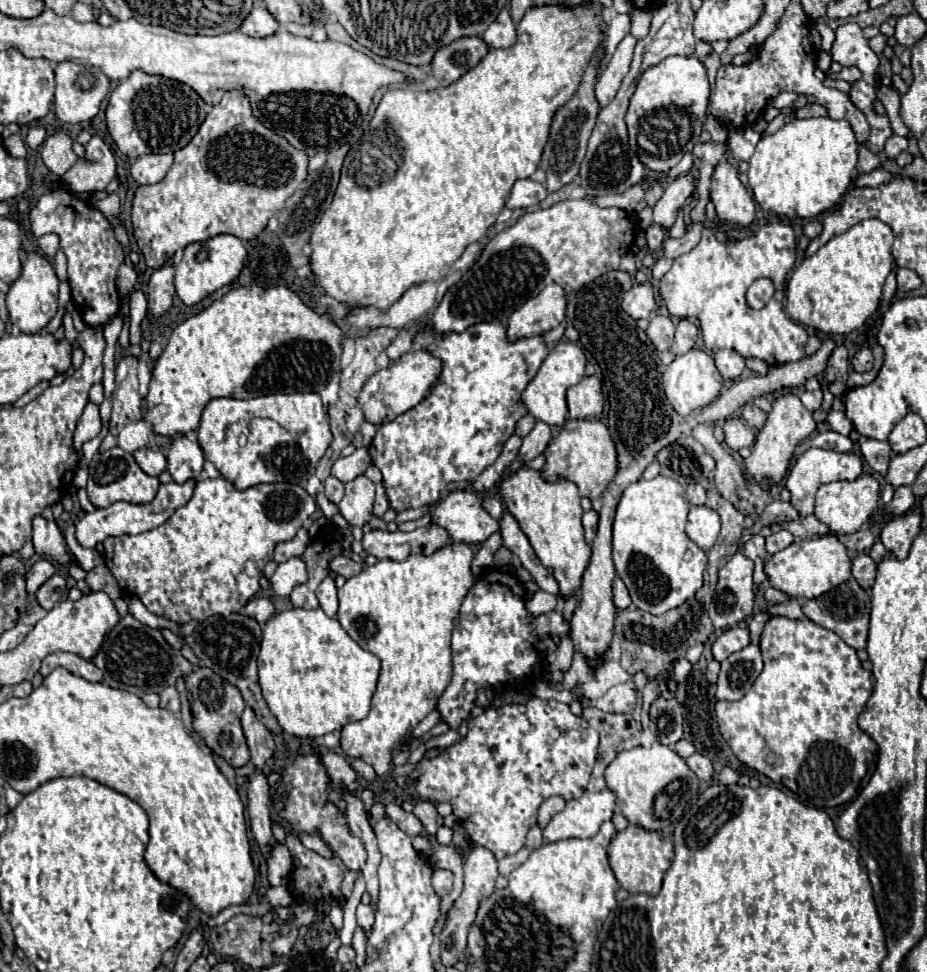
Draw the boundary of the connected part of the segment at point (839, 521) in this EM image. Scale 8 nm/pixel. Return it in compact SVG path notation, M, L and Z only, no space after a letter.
M862 474L860 478L856 478L852 482L840 480L840 482L830 482L830 484L820 486L816 492L814 516L820 522L824 522L830 528L830 532L834 532L834 534L854 534L874 514L874 510L878 508L878 500L880 500L878 482L870 474Z

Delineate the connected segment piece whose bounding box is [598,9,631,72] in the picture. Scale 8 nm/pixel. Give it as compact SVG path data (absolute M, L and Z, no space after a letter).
M603 9L602 15L606 23L606 44L604 44L602 56L600 56L600 68L598 68L600 72L604 70L608 58L614 54L616 46L630 33L631 28L631 20L627 14L615 15L614 9Z

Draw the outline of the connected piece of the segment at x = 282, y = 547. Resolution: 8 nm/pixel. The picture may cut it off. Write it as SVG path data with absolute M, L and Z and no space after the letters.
M304 526L304 528L298 530L298 534L296 534L292 540L282 542L282 544L276 546L274 560L276 560L276 562L286 562L286 560L290 560L290 558L302 556L302 552L304 552L304 548L308 546L308 542L310 542L310 534L308 534L308 528Z

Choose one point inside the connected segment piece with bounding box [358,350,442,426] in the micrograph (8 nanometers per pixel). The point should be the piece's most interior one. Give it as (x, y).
(390, 392)

